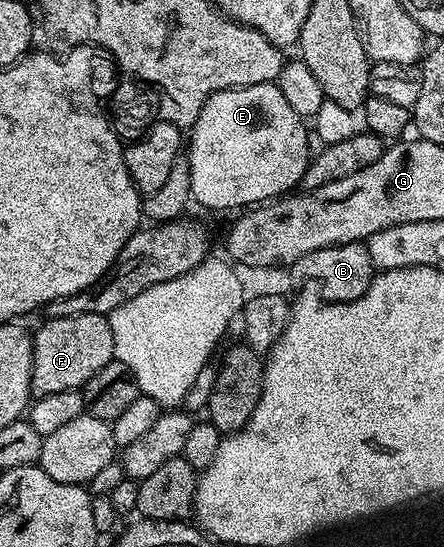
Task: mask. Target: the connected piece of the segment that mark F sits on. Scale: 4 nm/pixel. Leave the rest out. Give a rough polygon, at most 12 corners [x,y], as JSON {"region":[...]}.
{"region":[[107,317],[44,320],[32,392],[80,390],[114,361]]}

